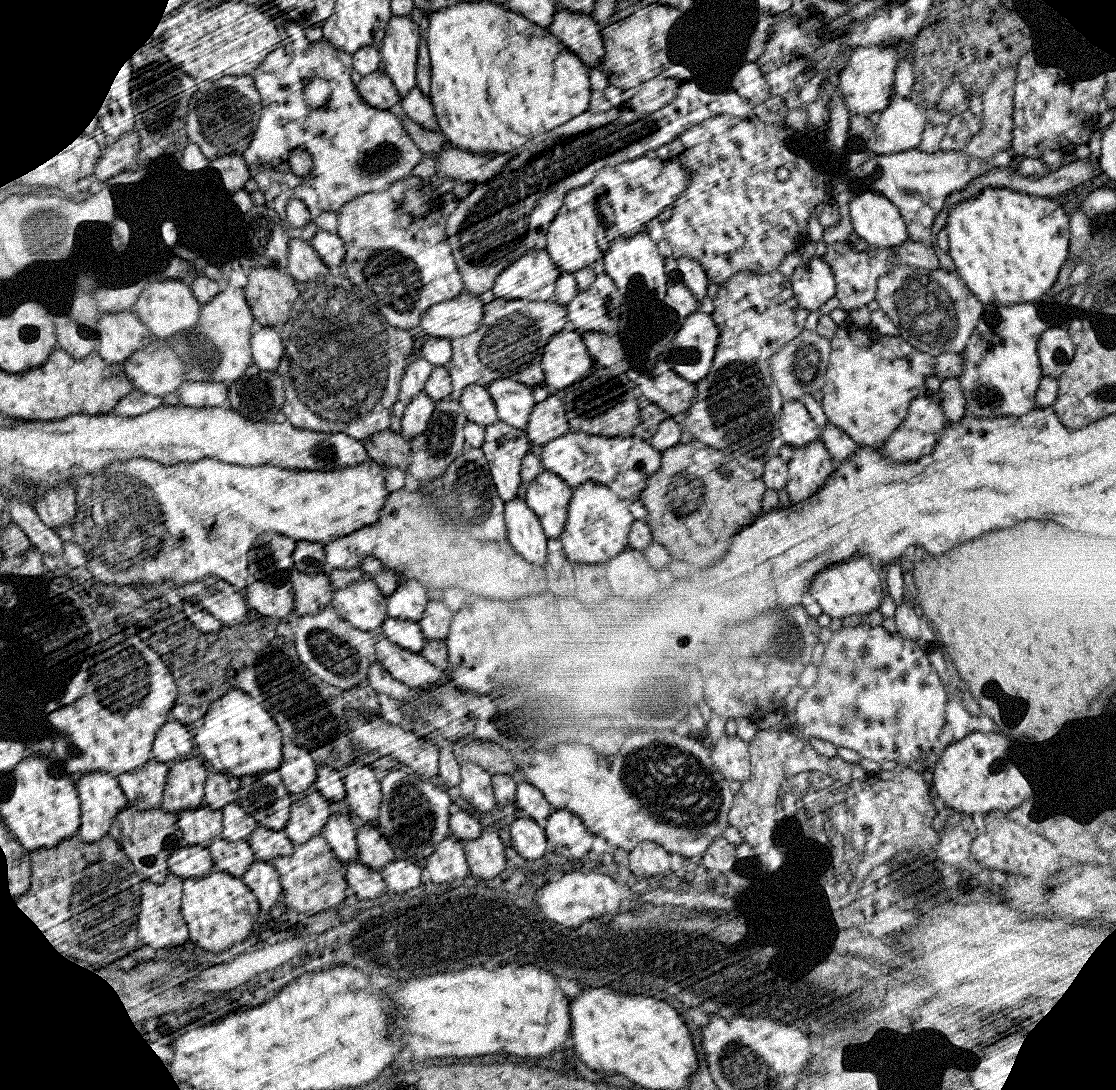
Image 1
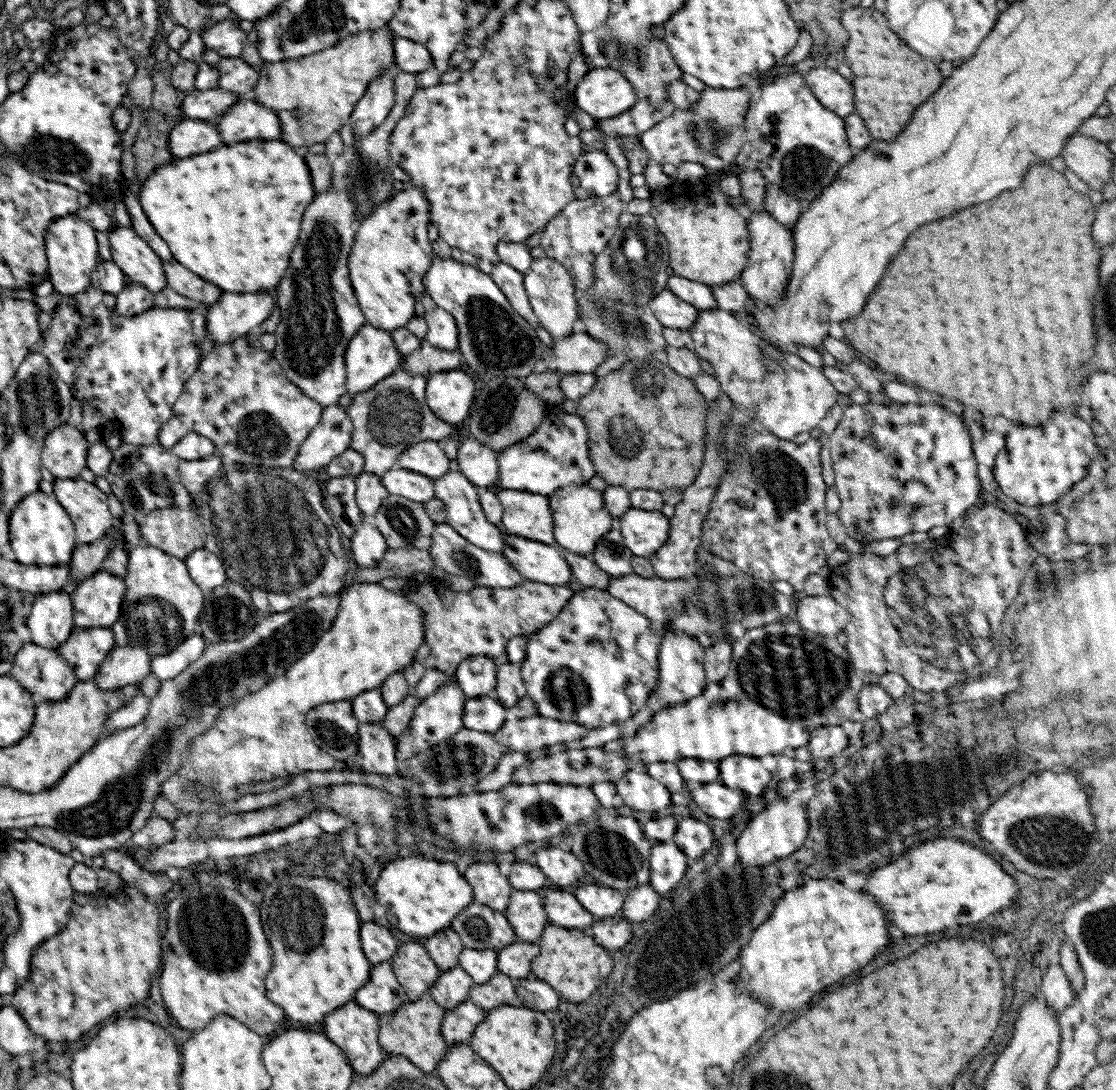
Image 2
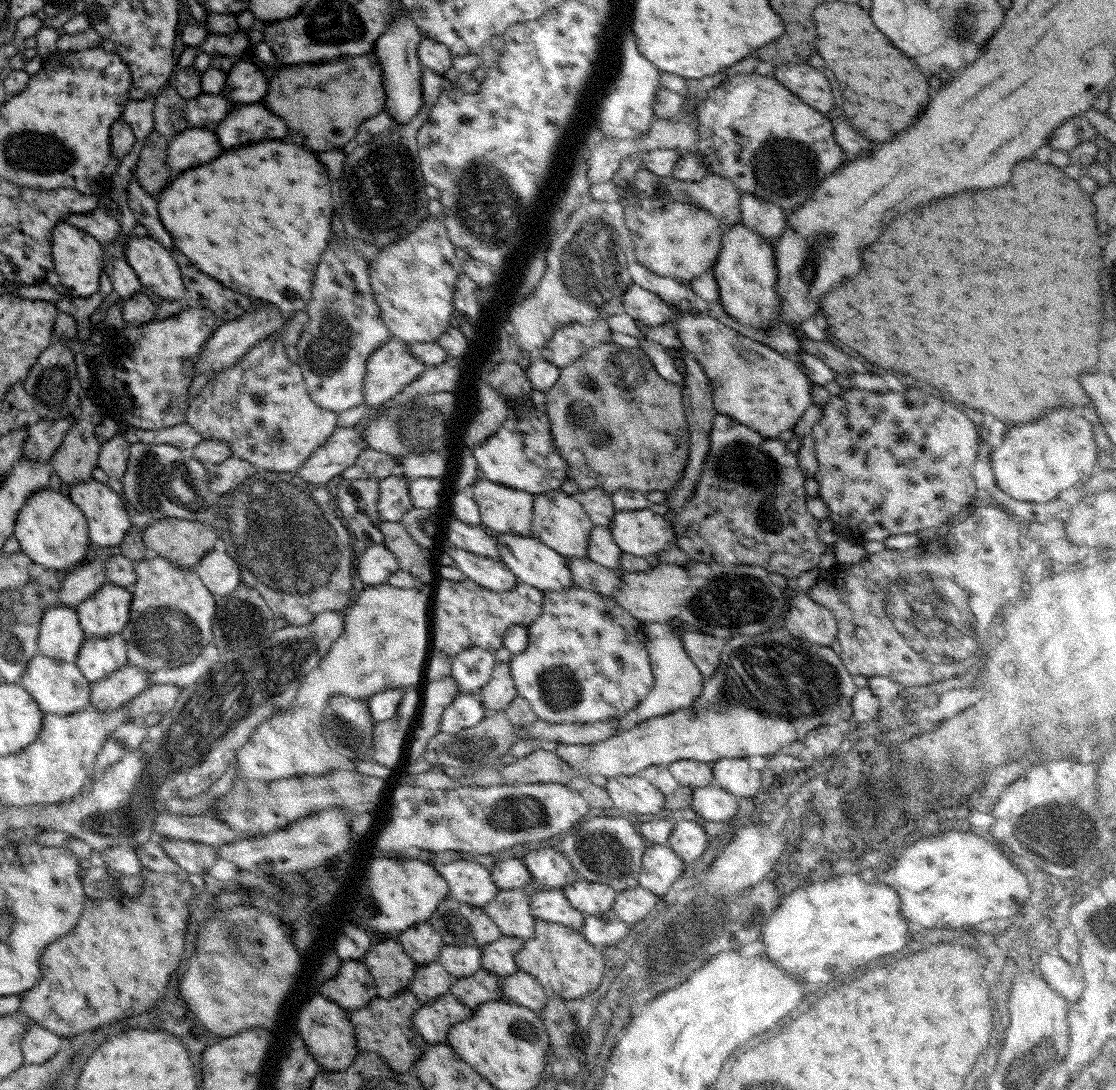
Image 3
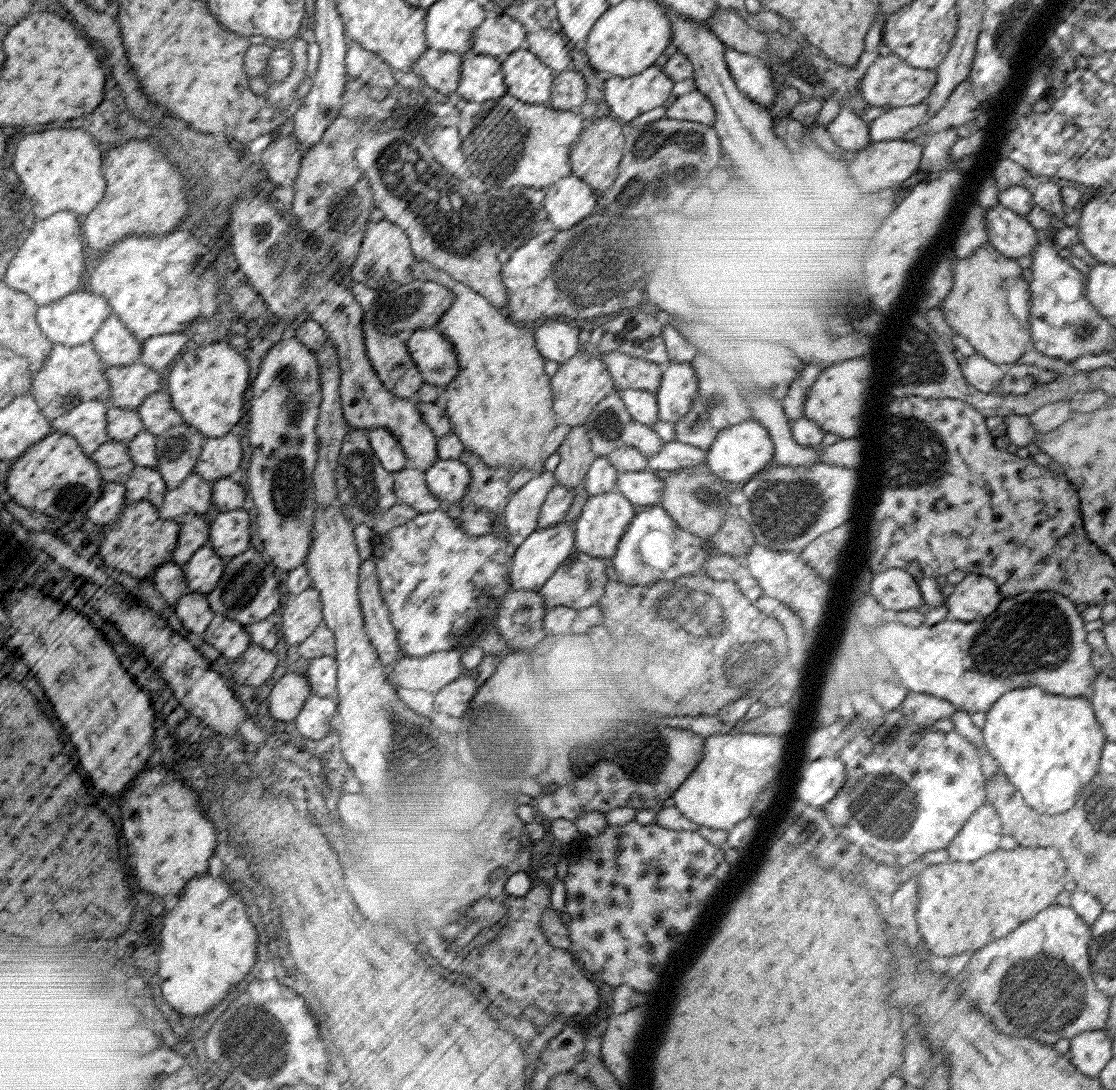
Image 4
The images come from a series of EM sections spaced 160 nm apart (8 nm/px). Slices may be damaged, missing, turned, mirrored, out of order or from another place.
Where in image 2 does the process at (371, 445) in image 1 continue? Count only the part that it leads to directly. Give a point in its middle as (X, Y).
(397, 563)

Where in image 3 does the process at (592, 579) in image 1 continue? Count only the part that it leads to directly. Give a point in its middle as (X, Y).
(604, 551)

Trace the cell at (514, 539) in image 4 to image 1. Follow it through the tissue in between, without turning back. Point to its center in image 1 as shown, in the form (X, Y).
(471, 499)

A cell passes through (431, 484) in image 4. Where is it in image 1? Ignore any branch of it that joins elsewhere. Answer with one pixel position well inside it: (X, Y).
(408, 601)

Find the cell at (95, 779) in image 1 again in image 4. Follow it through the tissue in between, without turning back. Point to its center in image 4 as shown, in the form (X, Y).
(73, 320)

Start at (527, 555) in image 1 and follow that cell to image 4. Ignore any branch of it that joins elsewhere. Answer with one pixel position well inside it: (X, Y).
(536, 560)

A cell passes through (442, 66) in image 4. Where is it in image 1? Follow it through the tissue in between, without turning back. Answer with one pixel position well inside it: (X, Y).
(155, 371)

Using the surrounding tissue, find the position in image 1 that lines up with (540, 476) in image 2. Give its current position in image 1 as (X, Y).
(586, 479)

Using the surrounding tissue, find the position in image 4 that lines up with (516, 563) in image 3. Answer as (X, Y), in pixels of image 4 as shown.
(547, 523)

